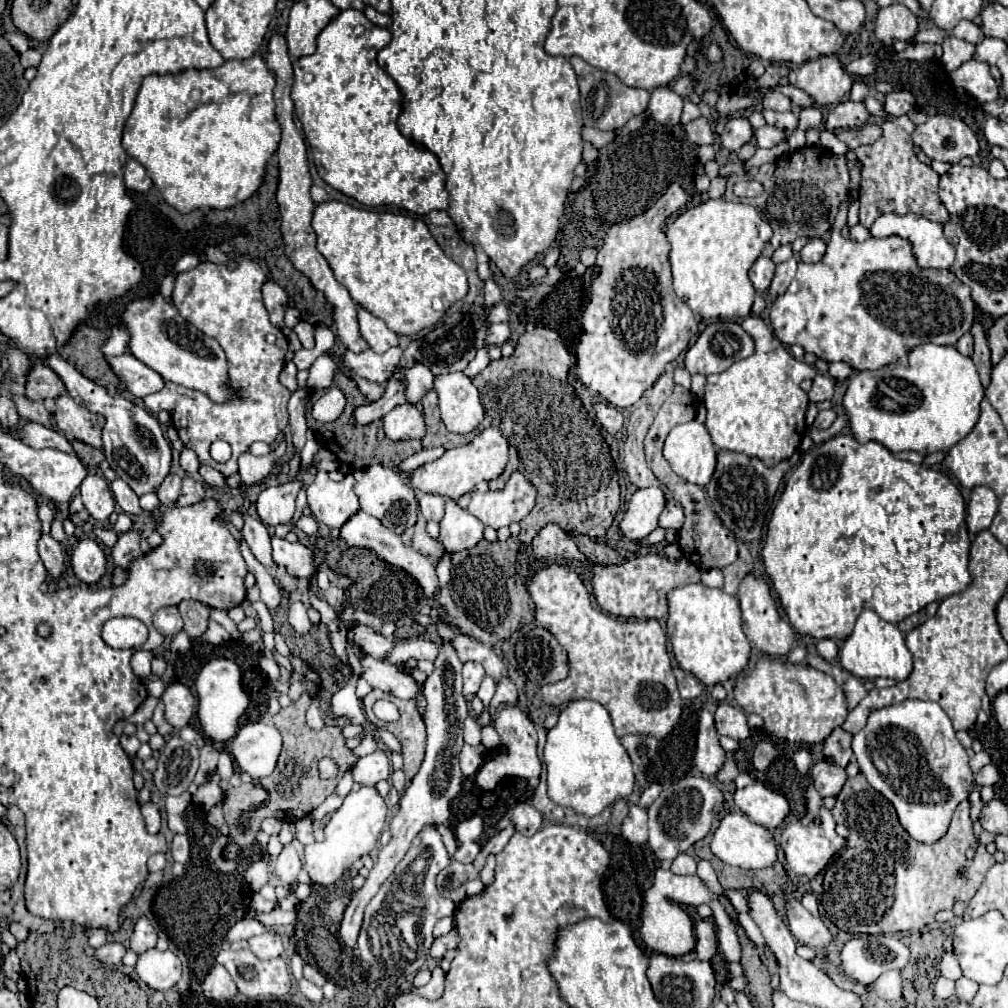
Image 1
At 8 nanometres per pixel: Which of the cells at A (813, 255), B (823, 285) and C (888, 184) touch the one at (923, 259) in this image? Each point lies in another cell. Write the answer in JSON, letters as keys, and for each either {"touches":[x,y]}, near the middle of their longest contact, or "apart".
{"A":"apart","B":{"touches":[912,250]},"C":{"touches":[903,214]}}

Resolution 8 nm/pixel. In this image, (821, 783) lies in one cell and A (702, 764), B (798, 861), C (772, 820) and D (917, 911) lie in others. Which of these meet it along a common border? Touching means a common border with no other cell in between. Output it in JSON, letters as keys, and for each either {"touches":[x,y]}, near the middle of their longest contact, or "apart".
{"A":"apart","B":{"touches":[816,789]},"C":"apart","D":{"touches":[842,787]}}

